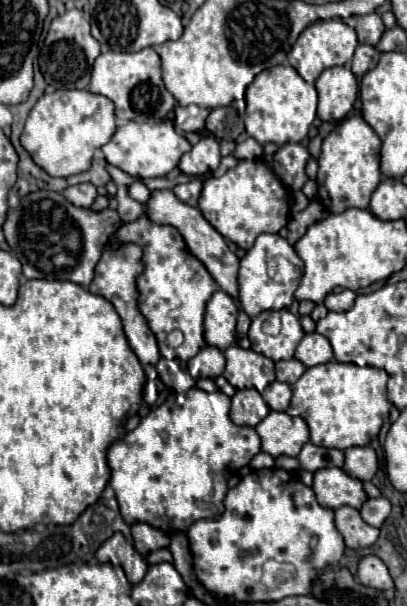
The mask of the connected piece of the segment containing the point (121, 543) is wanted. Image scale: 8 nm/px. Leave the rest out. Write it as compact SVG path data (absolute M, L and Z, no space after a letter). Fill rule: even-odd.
M117 532L106 540L103 543L104 545L98 548L95 556L101 563L111 563L112 565L124 568L126 578L132 584L138 584L144 578L144 574L148 570L148 564L144 560L144 556L136 552L133 543L128 542L122 535Z

